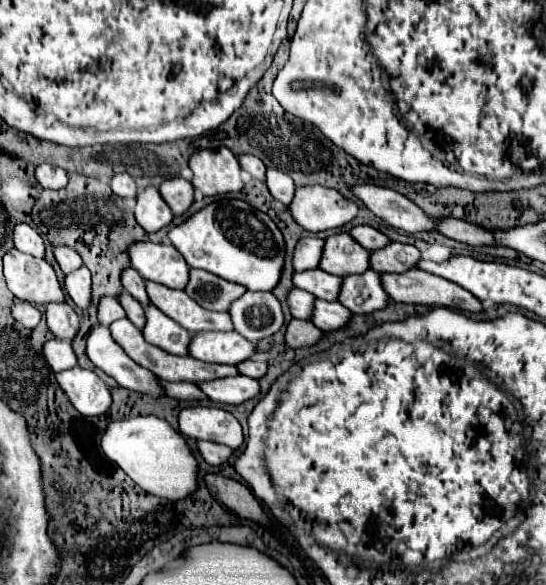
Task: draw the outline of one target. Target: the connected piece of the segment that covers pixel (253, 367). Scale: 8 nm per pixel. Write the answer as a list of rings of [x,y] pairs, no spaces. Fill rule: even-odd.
[[[248,359],[246,363],[240,363],[238,369],[240,369],[242,375],[260,379],[260,377],[266,375],[266,371],[268,371],[268,363],[266,363],[266,361],[252,361],[252,359]]]

